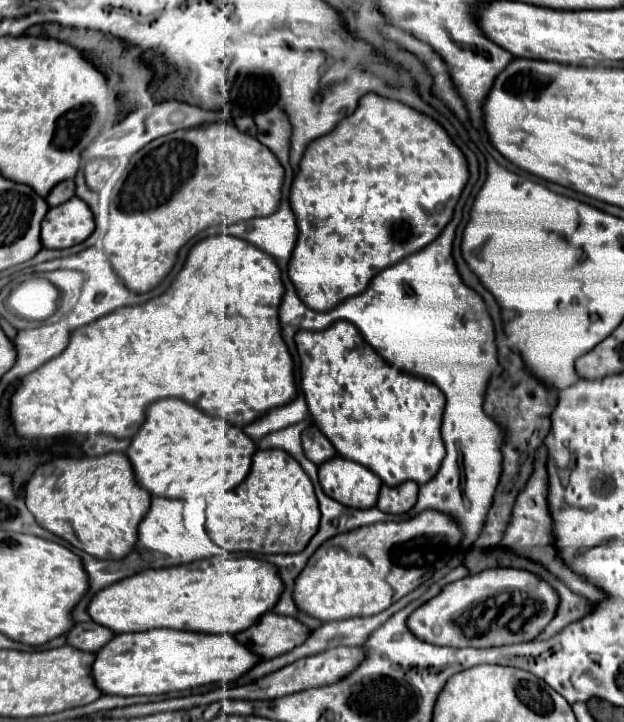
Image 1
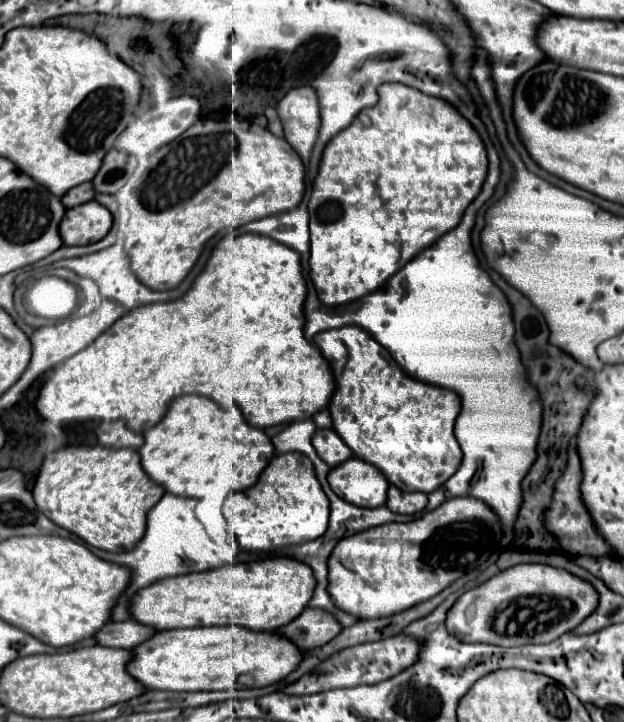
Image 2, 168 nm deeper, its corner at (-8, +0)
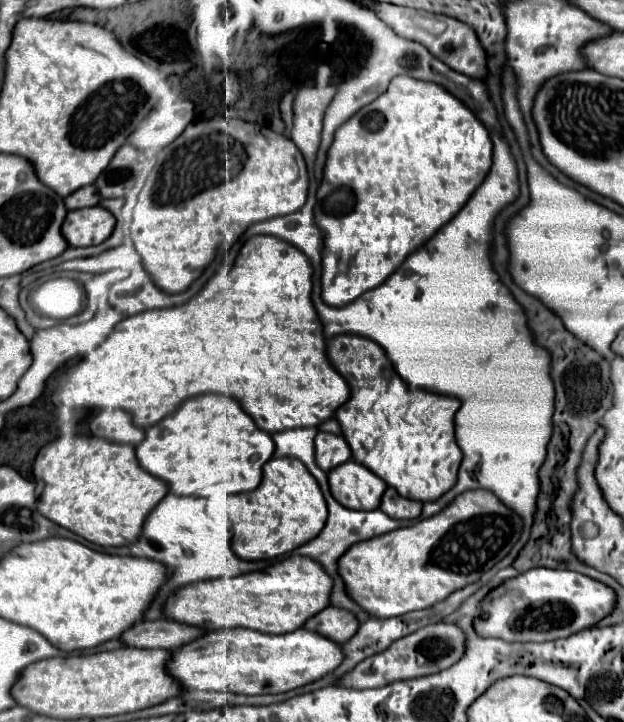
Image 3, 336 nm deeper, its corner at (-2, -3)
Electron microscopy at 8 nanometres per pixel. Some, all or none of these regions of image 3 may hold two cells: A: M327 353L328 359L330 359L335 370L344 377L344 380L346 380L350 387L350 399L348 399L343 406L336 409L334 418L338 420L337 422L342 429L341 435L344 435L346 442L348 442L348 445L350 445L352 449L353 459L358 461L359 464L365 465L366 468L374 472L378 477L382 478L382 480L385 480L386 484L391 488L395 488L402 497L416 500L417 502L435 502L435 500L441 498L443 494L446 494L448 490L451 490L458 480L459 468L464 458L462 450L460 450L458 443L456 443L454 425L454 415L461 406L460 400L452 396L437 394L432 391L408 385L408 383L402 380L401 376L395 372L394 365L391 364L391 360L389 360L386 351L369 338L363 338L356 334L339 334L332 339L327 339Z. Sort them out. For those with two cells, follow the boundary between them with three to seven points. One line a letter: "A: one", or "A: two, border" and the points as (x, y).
A: one

